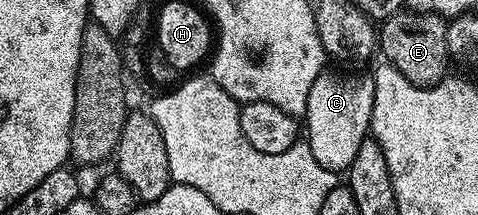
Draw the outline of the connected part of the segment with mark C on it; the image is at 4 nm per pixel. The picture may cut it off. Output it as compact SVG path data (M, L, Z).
M323 71L315 79L314 85L308 91L308 99L305 102L303 123L307 125L306 142L309 144L312 156L328 171L341 173L347 171L351 162L355 159L362 142L368 138L371 131L371 117L374 113L376 78L363 73L329 73Z

